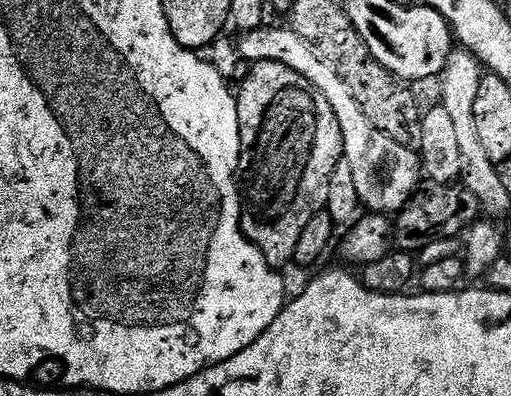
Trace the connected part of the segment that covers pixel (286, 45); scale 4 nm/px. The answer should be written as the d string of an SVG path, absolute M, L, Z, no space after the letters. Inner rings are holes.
M264 26L252 32L242 33L238 39L239 52L247 62L260 60L277 62L289 66L289 70L297 70L297 74L301 74L301 78L309 81L316 93L330 104L342 132L342 161L350 170L360 205L370 213L387 214L390 213L391 207L398 209L401 204L400 200L397 200L398 196L408 195L407 180L419 176L418 153L412 147L395 142L393 138L376 131L353 101L345 82L342 82L336 72L319 57L317 50L313 50L313 46L309 46L309 42L305 42L305 38L298 36L289 26L283 28ZM389 199L391 200L387 203Z

